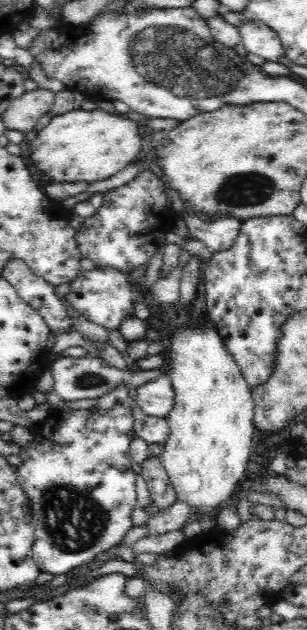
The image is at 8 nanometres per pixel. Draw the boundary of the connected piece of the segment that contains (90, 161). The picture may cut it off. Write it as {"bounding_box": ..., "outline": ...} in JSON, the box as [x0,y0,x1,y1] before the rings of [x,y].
{"bounding_box":[29,109,144,182],"outline":[[[74,109],[41,123],[29,145],[30,160],[52,182],[98,182],[139,160],[144,153],[143,132],[138,121],[102,109]]]}

